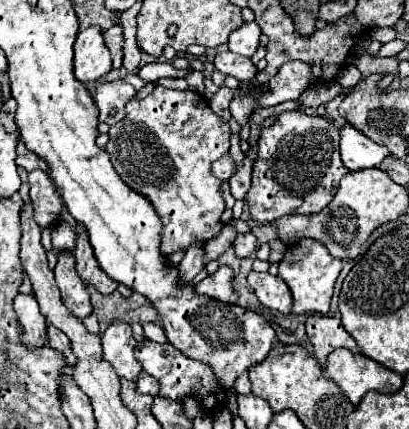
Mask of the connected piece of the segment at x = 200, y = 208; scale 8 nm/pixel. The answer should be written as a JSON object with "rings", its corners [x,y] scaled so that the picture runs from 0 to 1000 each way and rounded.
{"rings":[[[381,198],[381,207],[362,226],[352,231],[323,226],[313,235],[303,282],[269,296],[264,315],[269,329],[259,338],[259,352],[284,399],[293,403],[298,422],[313,427],[328,445],[357,455],[372,469],[377,487],[391,497],[391,510],[401,520],[396,534],[401,594],[421,594],[435,580],[460,580],[474,562],[509,562],[538,543],[543,534],[538,501],[553,487],[553,478],[538,455],[538,422],[518,408],[513,380],[557,357],[562,296],[557,287],[538,282],[538,273],[513,254],[499,226],[489,226],[469,207],[435,212]]]}

